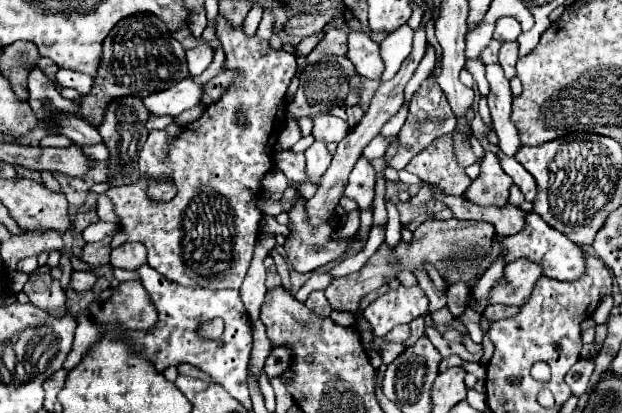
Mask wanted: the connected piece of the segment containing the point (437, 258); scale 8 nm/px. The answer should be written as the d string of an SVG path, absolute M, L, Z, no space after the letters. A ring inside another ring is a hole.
M429 219L413 231L413 241L409 241L409 243L399 241L395 247L381 243L379 249L369 257L369 261L357 273L335 279L325 289L325 297L329 299L331 307L337 311L359 313L361 311L359 301L363 295L377 291L389 279L395 279L401 271L417 271L417 269L425 269L425 265L433 265L449 285L455 285L455 283L469 285L479 275L485 255L491 253L491 249L493 249L493 237L495 237L495 229L487 221L459 221L459 219L435 221L435 219Z

